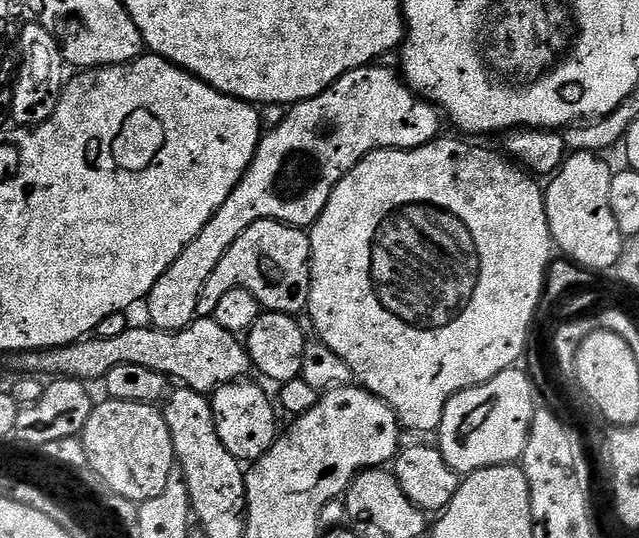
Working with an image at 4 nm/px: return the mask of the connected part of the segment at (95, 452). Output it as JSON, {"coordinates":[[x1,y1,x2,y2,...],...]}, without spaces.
{"coordinates":[[102,399,94,407,91,418,87,418,80,440,86,448,88,467,97,475,96,479,106,484,123,498,140,502,156,498,163,494,167,482,171,478,171,470,175,467,177,455,171,442,171,430,167,430,164,411,152,404,139,402,119,402,118,400]]}

